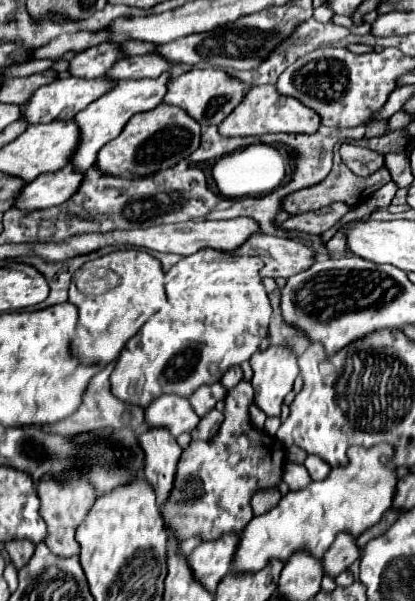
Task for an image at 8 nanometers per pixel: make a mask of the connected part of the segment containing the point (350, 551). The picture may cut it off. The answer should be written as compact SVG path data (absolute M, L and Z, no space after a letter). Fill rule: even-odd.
M340 533L322 557L324 571L336 577L344 569L348 569L358 557L360 557L360 549L356 545L356 539L350 533Z

